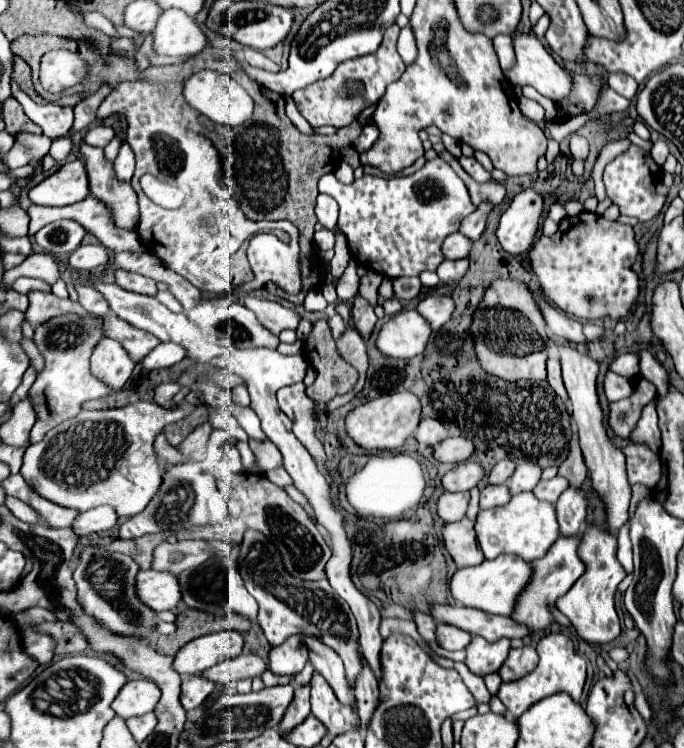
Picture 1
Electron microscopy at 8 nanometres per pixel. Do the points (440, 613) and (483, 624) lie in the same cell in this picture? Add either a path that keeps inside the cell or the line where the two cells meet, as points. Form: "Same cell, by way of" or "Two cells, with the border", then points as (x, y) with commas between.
Same cell, by way of (462, 621)

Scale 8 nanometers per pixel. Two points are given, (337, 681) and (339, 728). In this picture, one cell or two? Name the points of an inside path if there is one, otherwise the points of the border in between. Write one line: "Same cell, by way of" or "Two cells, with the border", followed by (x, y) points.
Two cells, with the border (314, 671), (322, 674), (322, 677), (325, 678), (333, 689), (339, 702), (342, 705), (348, 706), (357, 714)

